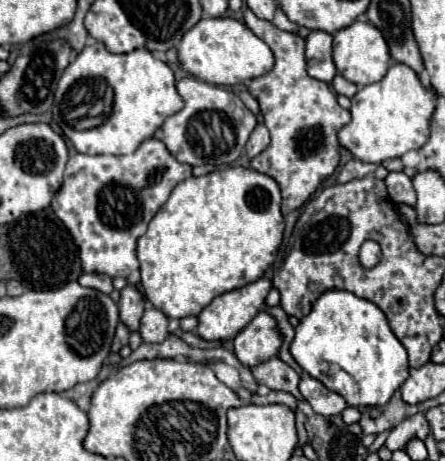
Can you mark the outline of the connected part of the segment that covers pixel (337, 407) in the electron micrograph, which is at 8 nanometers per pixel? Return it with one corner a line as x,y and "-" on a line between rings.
303,377
299,381
299,391
309,401
313,411
319,415
337,415
347,407
341,395
329,391
321,381
313,377

